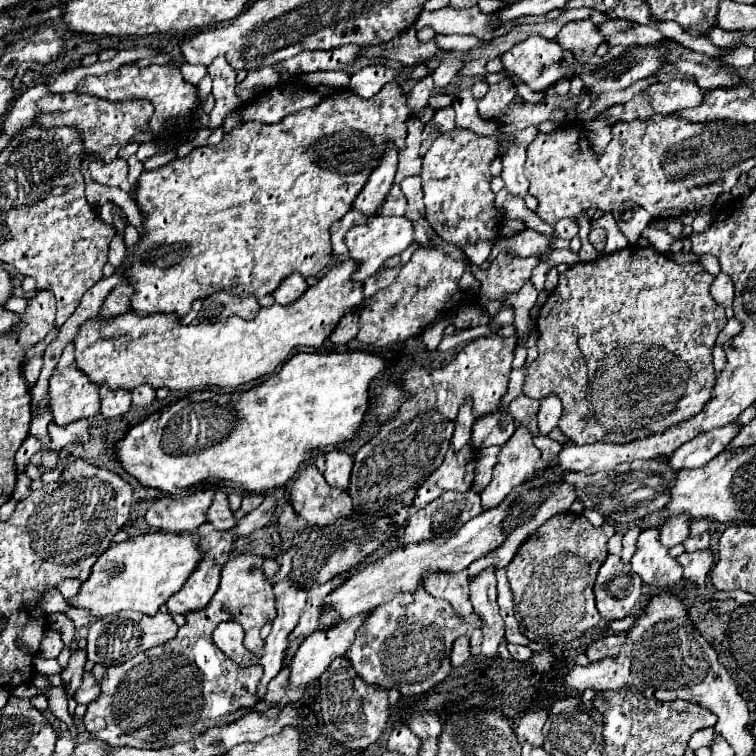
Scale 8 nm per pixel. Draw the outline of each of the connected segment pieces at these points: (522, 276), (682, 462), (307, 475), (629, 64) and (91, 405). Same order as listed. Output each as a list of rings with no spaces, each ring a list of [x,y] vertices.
[[[502,252],[492,260],[488,270],[474,266],[474,276],[480,280],[481,290],[476,299],[479,303],[500,300],[506,292],[516,292],[524,282],[528,282],[532,268],[538,264],[538,258],[518,258]]]
[[[728,424],[728,426],[722,426],[722,428],[714,428],[710,432],[698,434],[694,440],[682,444],[666,460],[666,464],[674,472],[684,470],[684,468],[700,468],[724,450],[726,444],[738,434],[738,430],[740,430],[738,424]]]
[[[308,464],[294,480],[290,504],[302,520],[308,520],[310,528],[330,526],[352,512],[348,492],[330,488],[314,464]]]
[[[530,36],[524,42],[518,42],[514,48],[510,48],[506,54],[502,54],[502,66],[506,72],[518,76],[526,86],[532,90],[544,90],[552,86],[560,78],[574,78],[578,76],[586,90],[594,98],[610,92],[610,90],[622,90],[634,84],[640,78],[648,78],[656,72],[660,72],[666,66],[666,58],[670,54],[668,44],[672,40],[660,40],[656,46],[610,46],[610,52],[606,56],[576,56],[568,50],[564,50],[556,40],[546,40],[542,36]]]
[[[76,366],[54,370],[50,376],[50,408],[54,424],[66,426],[80,418],[90,418],[100,410],[98,384],[90,382]]]

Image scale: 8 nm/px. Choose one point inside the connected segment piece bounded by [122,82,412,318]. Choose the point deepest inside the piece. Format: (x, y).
(239, 216)

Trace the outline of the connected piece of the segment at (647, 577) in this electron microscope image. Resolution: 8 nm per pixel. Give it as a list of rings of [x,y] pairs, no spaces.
[[[658,530],[642,532],[636,542],[636,554],[632,556],[632,570],[652,590],[668,590],[682,578],[682,566],[668,556],[668,548],[658,542]]]

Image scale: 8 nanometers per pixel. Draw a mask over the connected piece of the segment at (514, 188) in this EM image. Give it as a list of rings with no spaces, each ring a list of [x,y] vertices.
[[[512,146],[508,152],[502,154],[502,180],[506,190],[512,196],[526,196],[528,194],[528,180],[524,176],[524,160],[526,160],[526,146]]]

